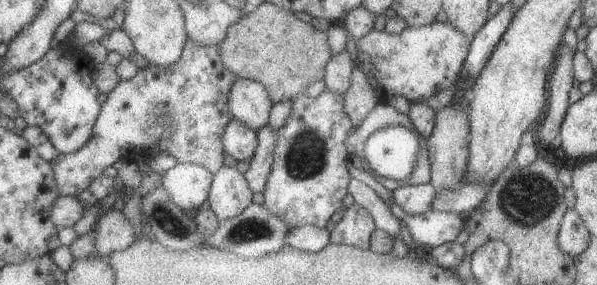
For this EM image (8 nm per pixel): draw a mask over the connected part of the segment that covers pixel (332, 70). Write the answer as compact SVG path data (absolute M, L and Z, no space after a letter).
M341 50L335 54L324 66L324 75L322 80L325 89L329 92L337 92L343 96L346 90L351 86L351 74L353 74L353 60L347 50Z

